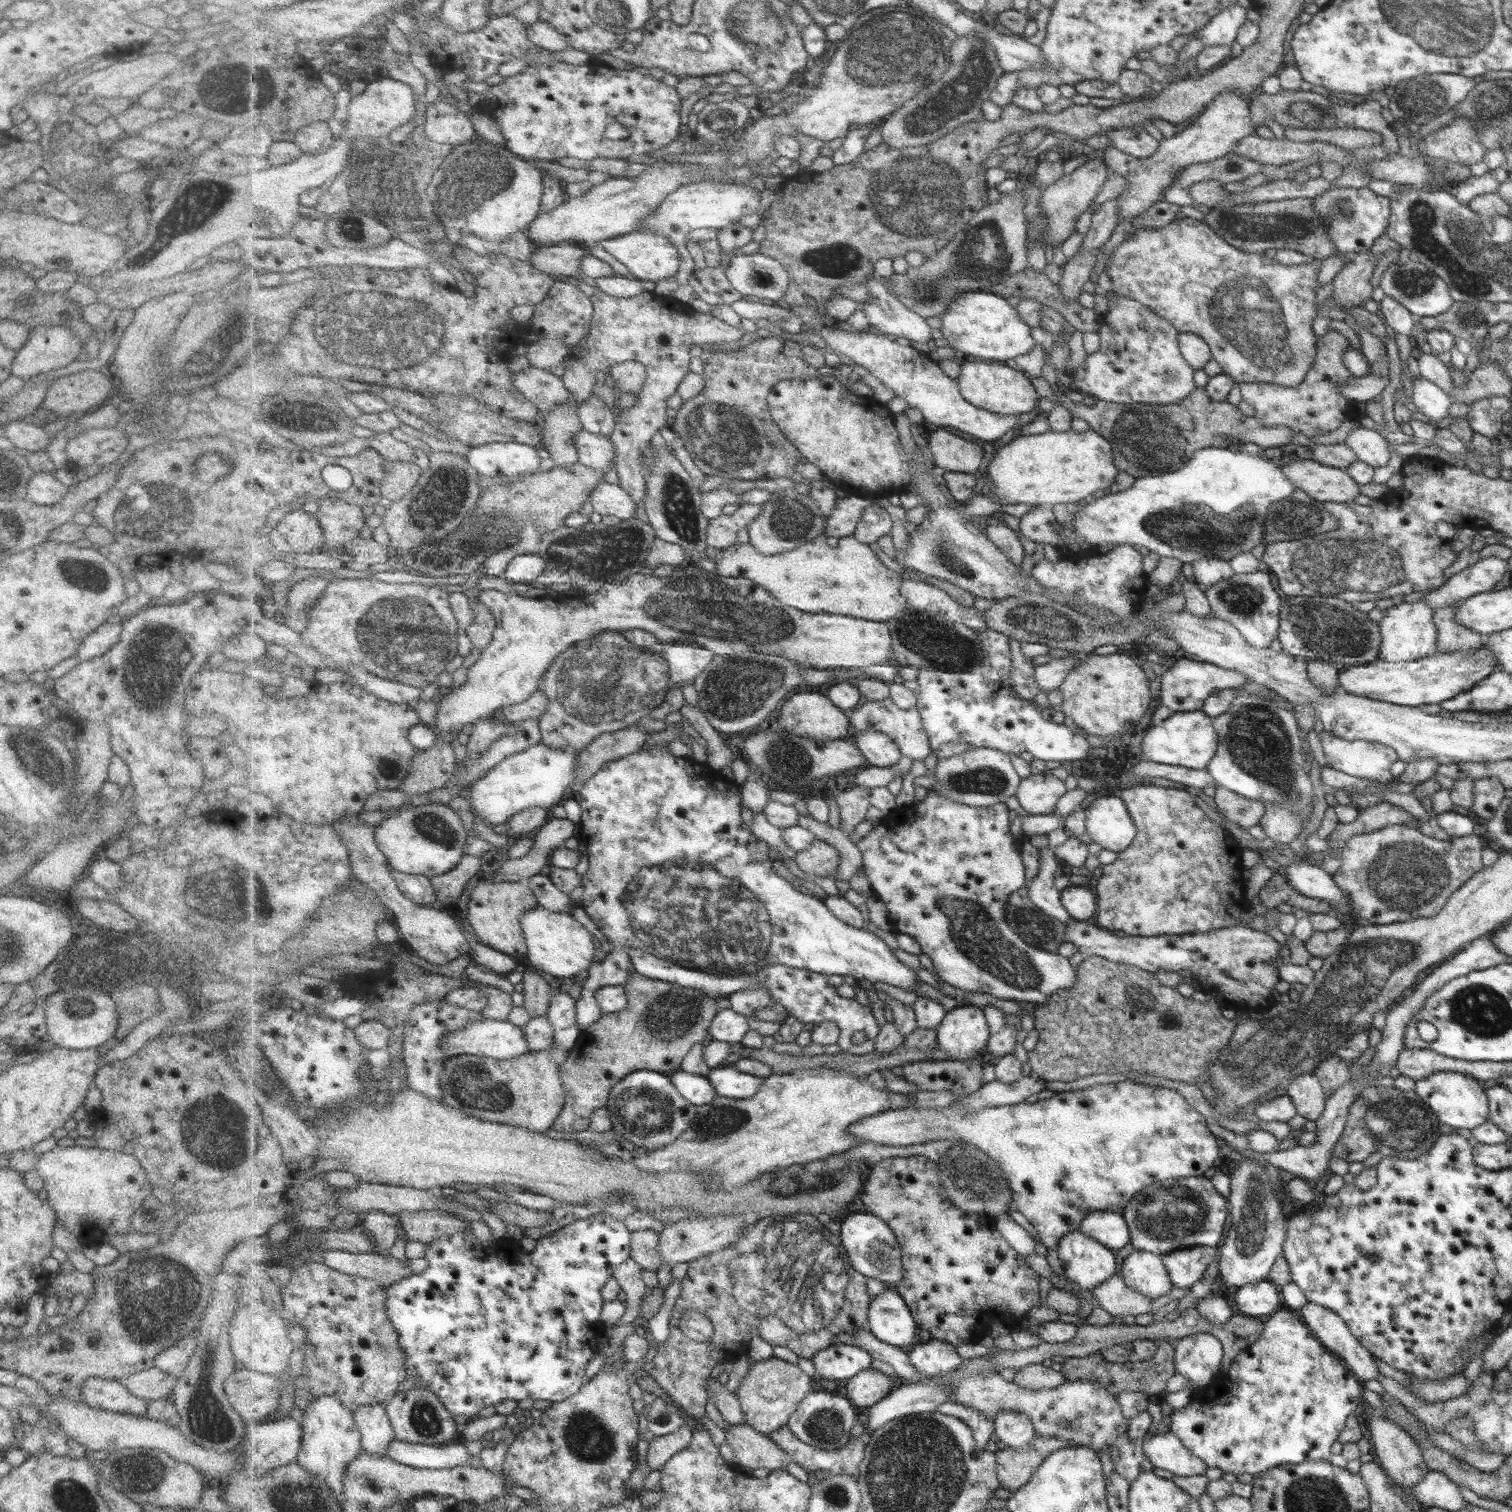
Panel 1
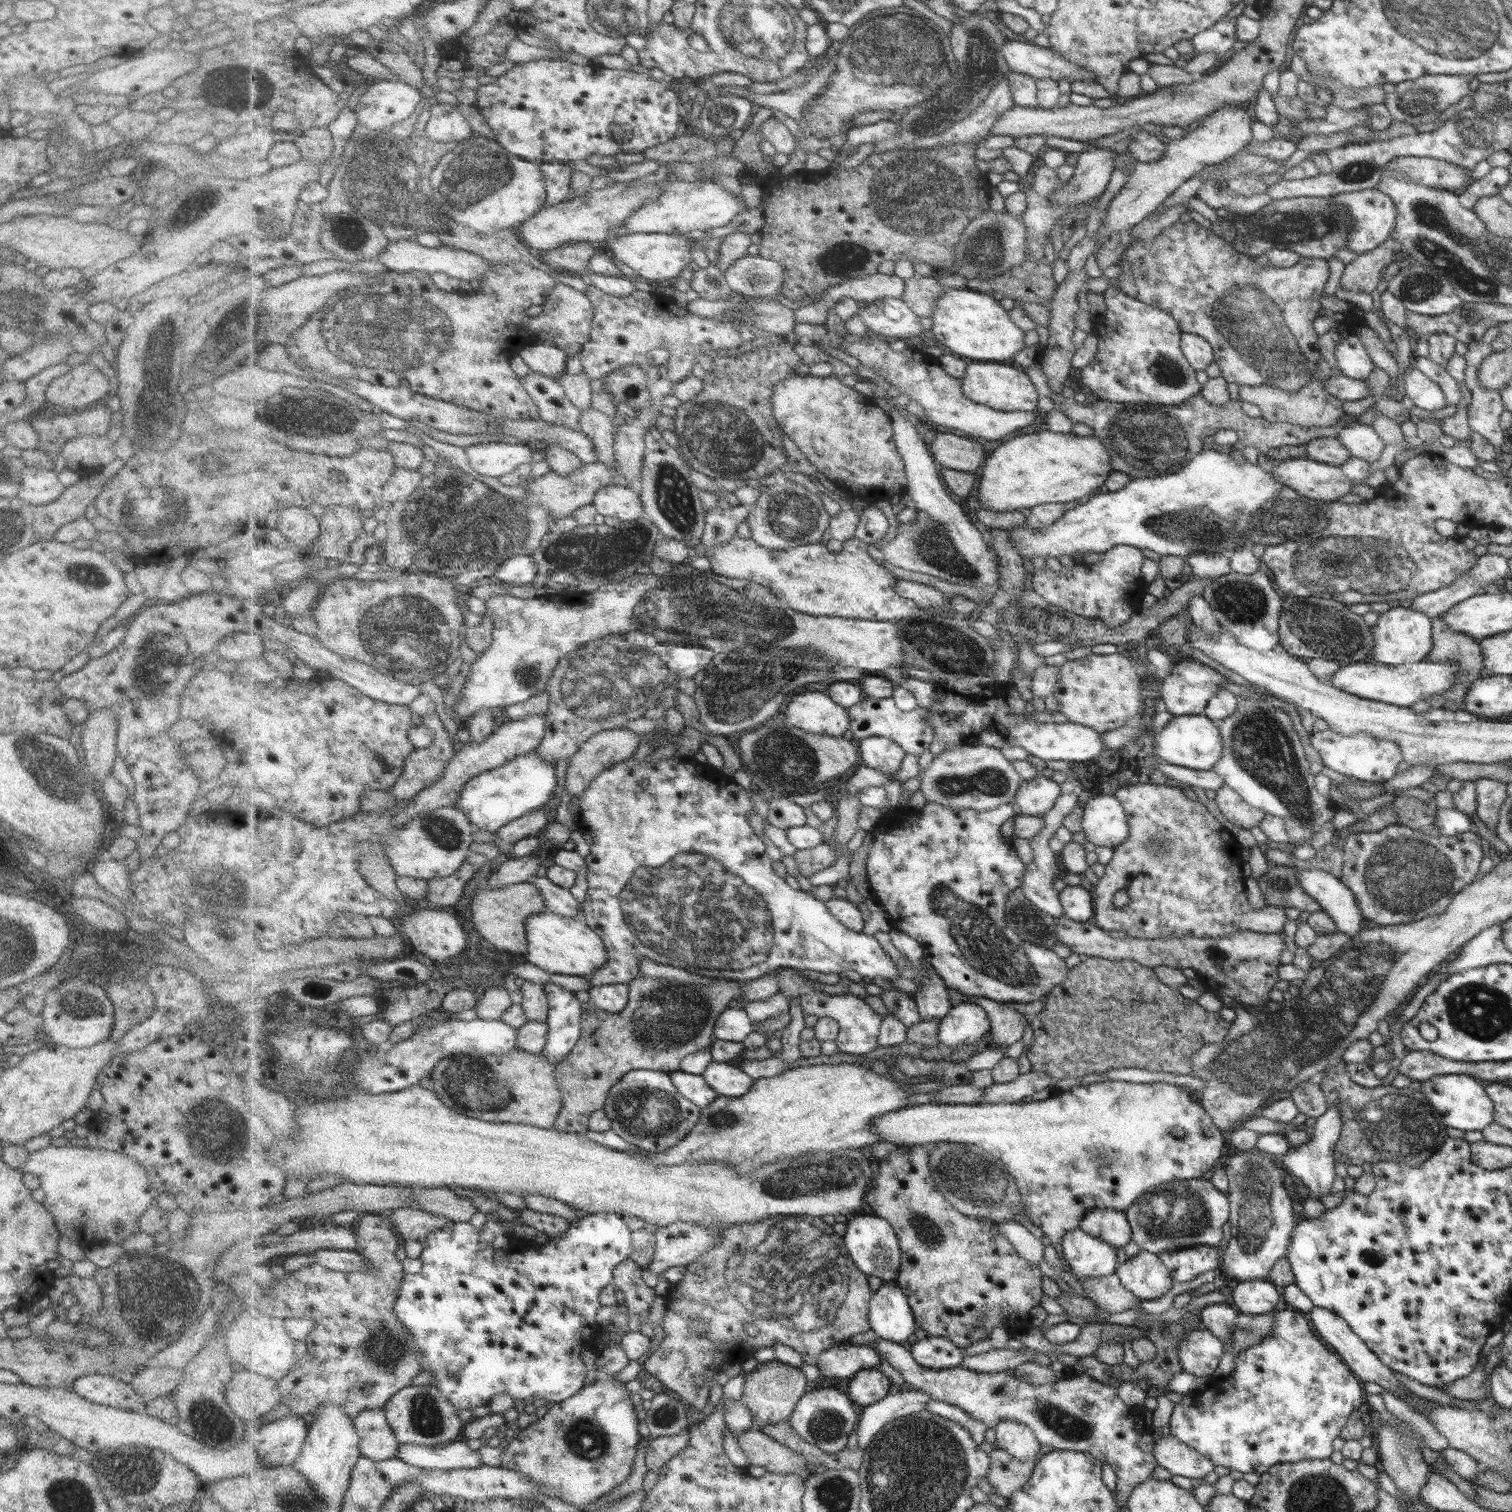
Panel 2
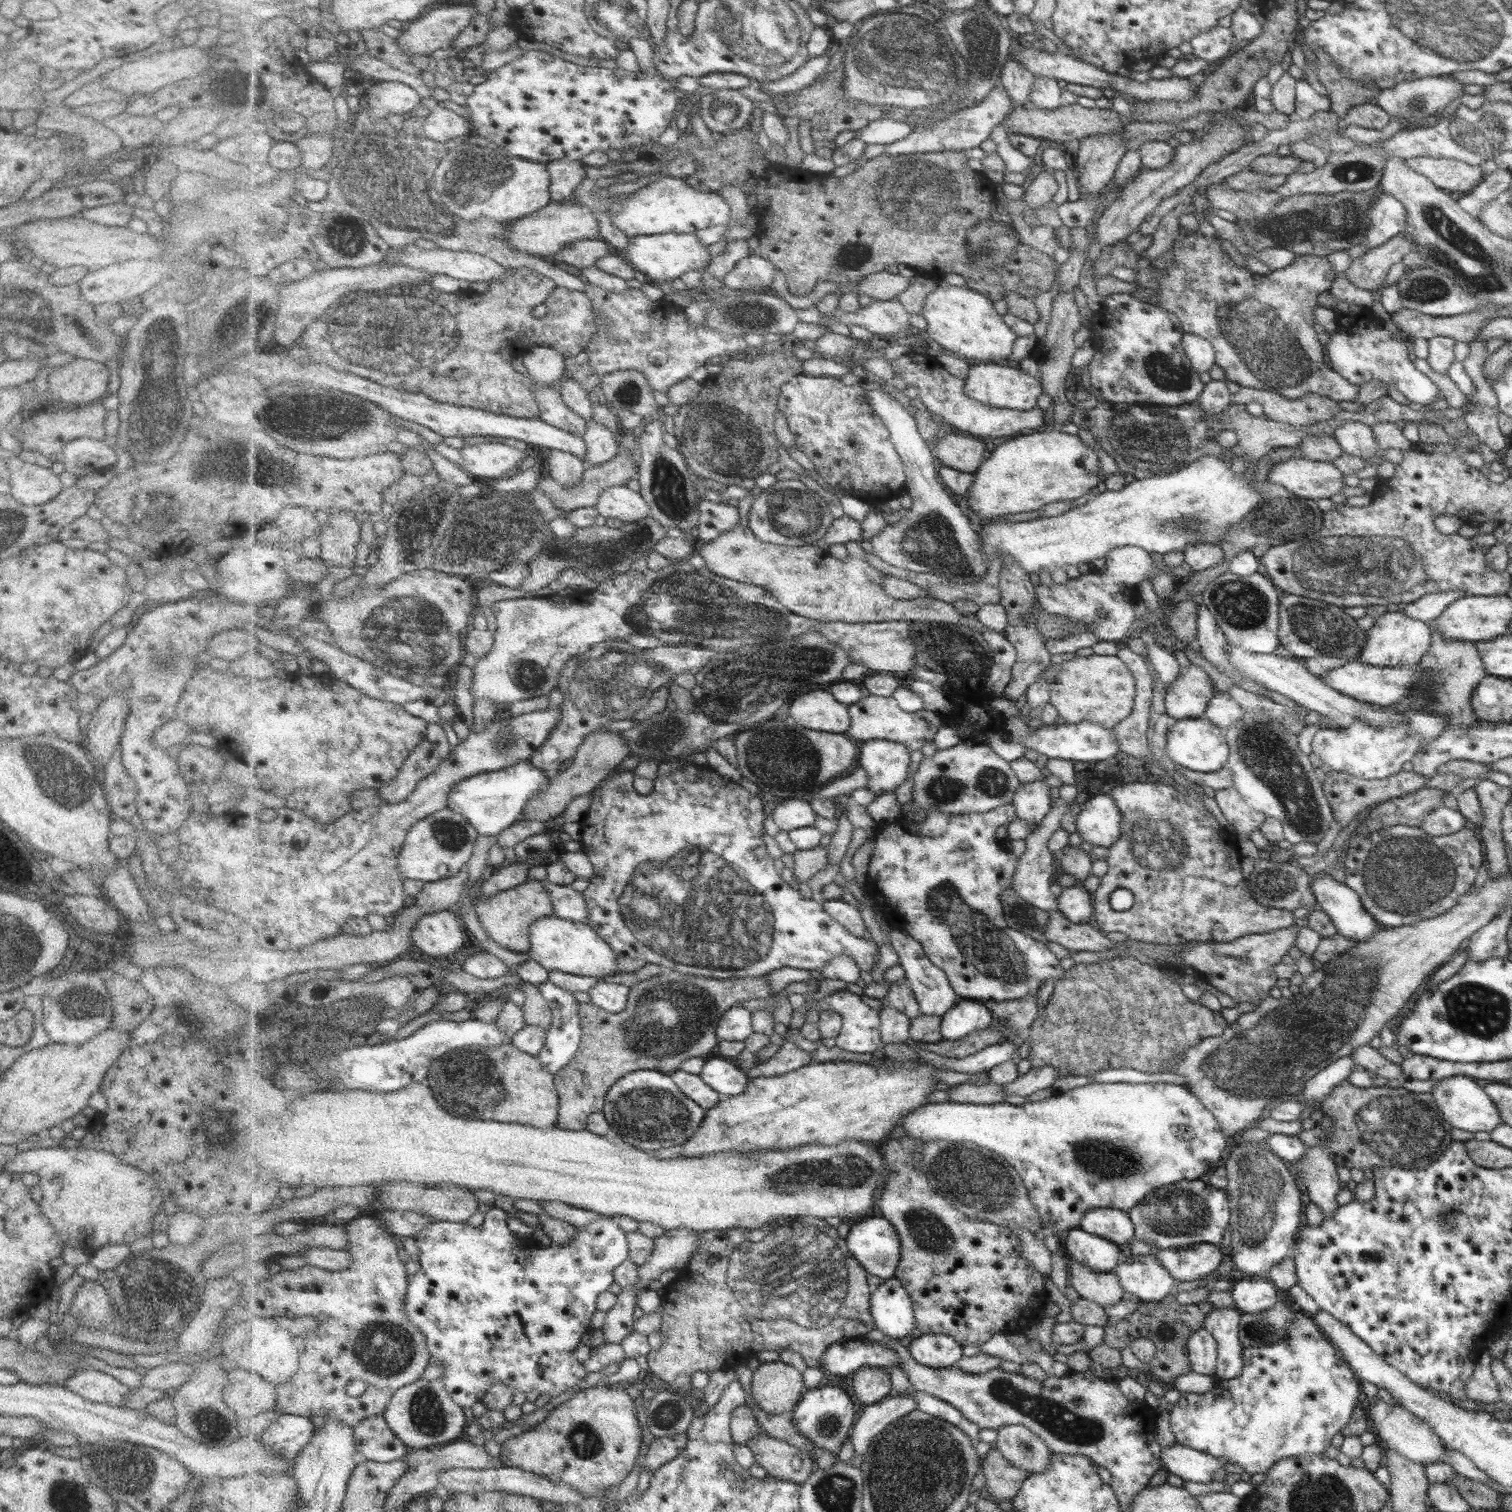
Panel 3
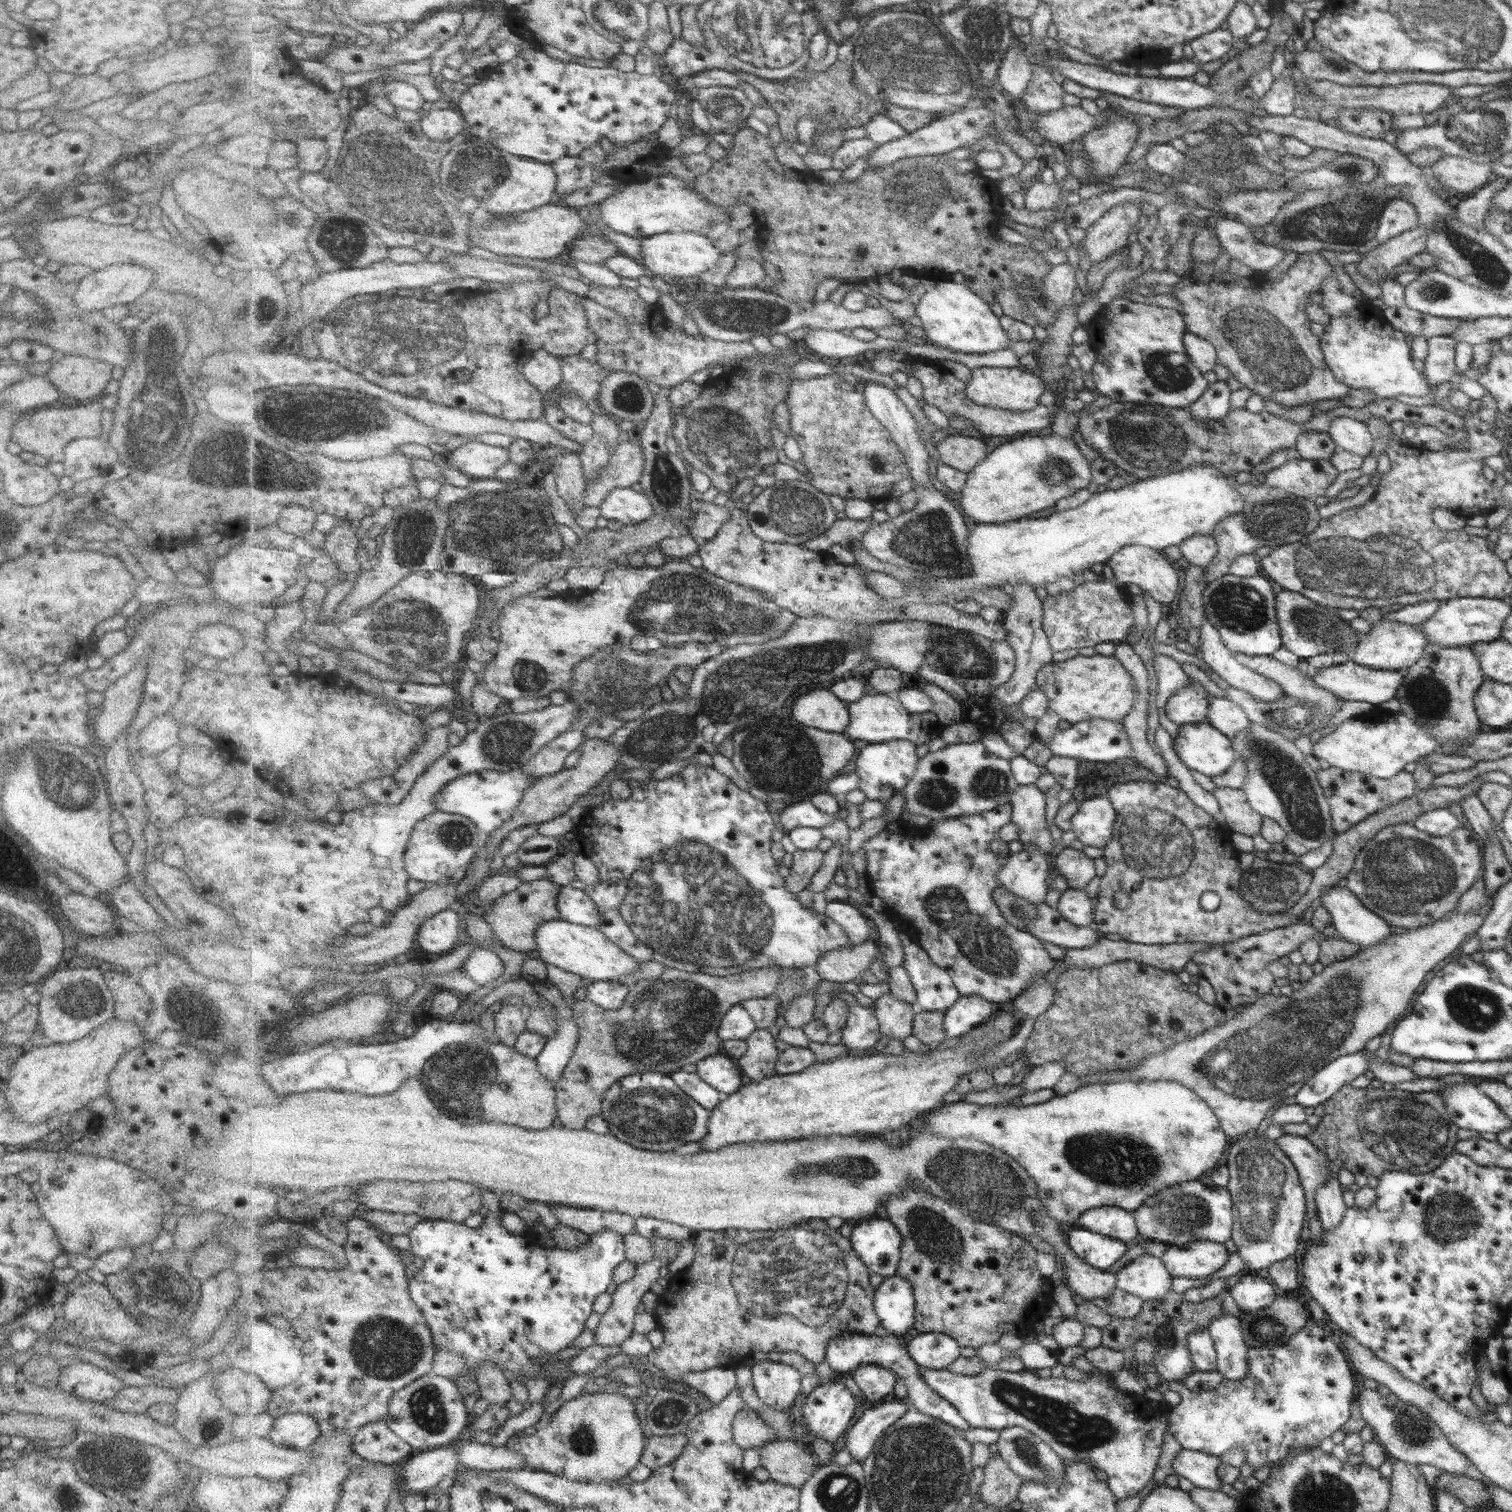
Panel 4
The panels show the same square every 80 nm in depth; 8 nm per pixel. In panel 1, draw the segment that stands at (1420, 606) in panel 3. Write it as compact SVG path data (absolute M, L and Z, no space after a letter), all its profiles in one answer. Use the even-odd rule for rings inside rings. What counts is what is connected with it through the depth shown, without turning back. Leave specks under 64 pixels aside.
M1494 556L1482 558L1477 563L1469 564L1468 568L1454 572L1448 582L1425 595L1424 600L1434 610L1456 601L1462 602L1470 596L1492 590L1494 585L1502 580L1506 571L1507 561Z

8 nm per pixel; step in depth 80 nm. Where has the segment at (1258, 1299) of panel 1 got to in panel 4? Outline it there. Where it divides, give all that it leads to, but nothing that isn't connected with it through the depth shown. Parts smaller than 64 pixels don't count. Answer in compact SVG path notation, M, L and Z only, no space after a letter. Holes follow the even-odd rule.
M1257 1275L1243 1276L1228 1292L1243 1312L1256 1312L1267 1308L1276 1298L1276 1288Z

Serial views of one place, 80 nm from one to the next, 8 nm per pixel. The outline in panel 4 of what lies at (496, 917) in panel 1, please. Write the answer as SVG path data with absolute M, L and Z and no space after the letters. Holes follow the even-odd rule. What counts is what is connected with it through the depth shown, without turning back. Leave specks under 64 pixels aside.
M546 876L541 880L523 882L518 890L501 896L493 905L479 906L479 910L503 944L518 952L527 953L538 950L537 930L542 923L562 919L559 909L560 889L560 885Z

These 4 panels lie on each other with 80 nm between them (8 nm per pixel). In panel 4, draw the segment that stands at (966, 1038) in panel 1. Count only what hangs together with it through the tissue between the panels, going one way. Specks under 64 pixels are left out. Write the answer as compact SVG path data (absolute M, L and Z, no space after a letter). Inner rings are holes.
M980 994L963 996L946 1013L945 1029L950 1039L970 1034L996 1016L996 1004Z

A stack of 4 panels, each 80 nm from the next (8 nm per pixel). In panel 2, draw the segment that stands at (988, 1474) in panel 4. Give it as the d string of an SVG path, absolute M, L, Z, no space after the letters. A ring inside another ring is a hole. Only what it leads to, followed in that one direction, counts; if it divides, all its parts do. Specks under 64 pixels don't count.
M1002 1448L996 1449L992 1454L993 1465L989 1480L996 1493L1006 1499L1024 1490L1032 1480L1039 1460L1025 1461Z

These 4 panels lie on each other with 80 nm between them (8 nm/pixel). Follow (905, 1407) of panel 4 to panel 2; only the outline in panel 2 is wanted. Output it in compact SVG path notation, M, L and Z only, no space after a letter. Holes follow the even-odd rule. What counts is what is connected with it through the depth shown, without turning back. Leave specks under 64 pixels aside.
M908 1387L894 1391L884 1400L865 1407L857 1430L860 1438L858 1446L866 1450L874 1442L874 1436L897 1418L928 1411L933 1398L935 1396L930 1393Z

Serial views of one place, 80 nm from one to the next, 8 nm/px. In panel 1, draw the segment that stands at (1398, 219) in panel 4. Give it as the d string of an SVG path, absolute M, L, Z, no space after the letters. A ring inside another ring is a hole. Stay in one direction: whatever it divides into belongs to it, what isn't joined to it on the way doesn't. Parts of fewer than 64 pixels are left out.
M1332 187L1313 198L1315 213L1329 225L1327 234L1334 243L1336 253L1346 254L1358 254L1372 248L1390 224L1391 202L1389 198L1376 194L1371 187Z

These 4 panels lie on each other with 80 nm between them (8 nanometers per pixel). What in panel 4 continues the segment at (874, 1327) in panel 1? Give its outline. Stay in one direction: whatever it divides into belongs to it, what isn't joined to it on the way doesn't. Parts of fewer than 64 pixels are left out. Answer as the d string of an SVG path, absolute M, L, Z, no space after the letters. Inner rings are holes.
M900 1277L884 1279L875 1295L875 1307L882 1327L892 1335L906 1336L917 1325L916 1291L908 1280Z

